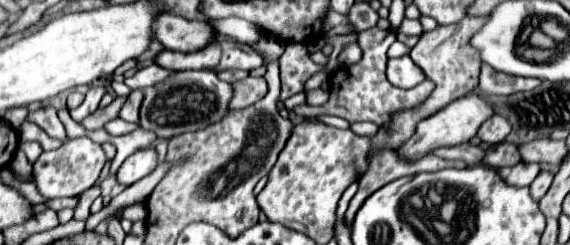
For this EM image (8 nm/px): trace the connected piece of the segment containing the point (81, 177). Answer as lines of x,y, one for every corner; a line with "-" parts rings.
88,137
68,139
68,141
64,141
64,145
60,149
48,151
48,153
44,151
40,155
40,159
34,163
36,187
48,199
80,195
82,191
90,189
98,181
104,163
106,163
106,155
104,155
104,151
102,151
102,147
98,143
94,143

